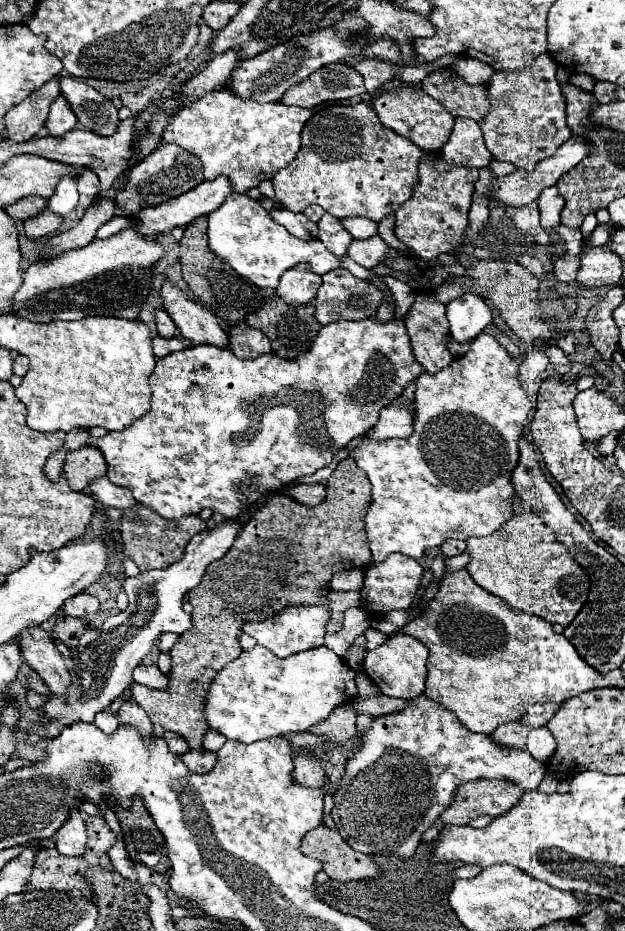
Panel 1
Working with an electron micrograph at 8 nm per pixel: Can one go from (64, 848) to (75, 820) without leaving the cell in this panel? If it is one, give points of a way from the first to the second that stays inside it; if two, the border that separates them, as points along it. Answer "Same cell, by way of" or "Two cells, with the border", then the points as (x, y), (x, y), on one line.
Same cell, by way of (61, 844)

